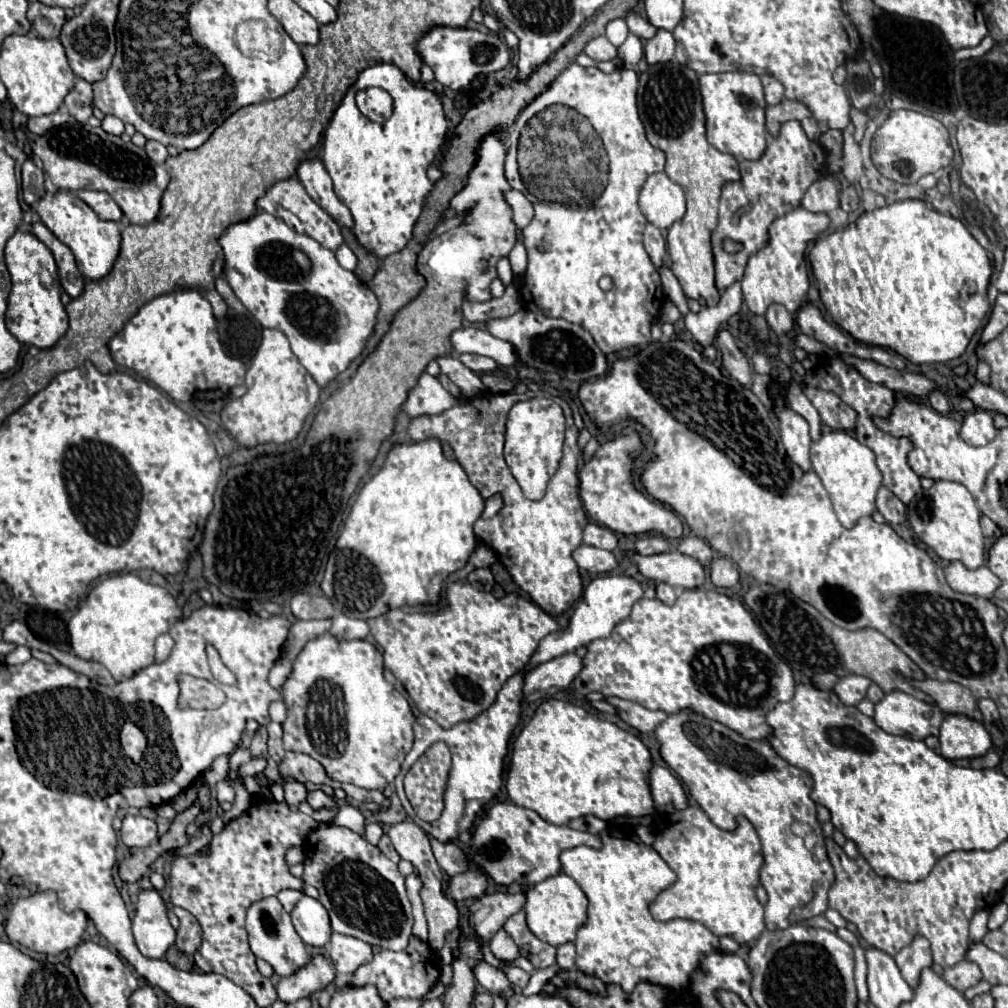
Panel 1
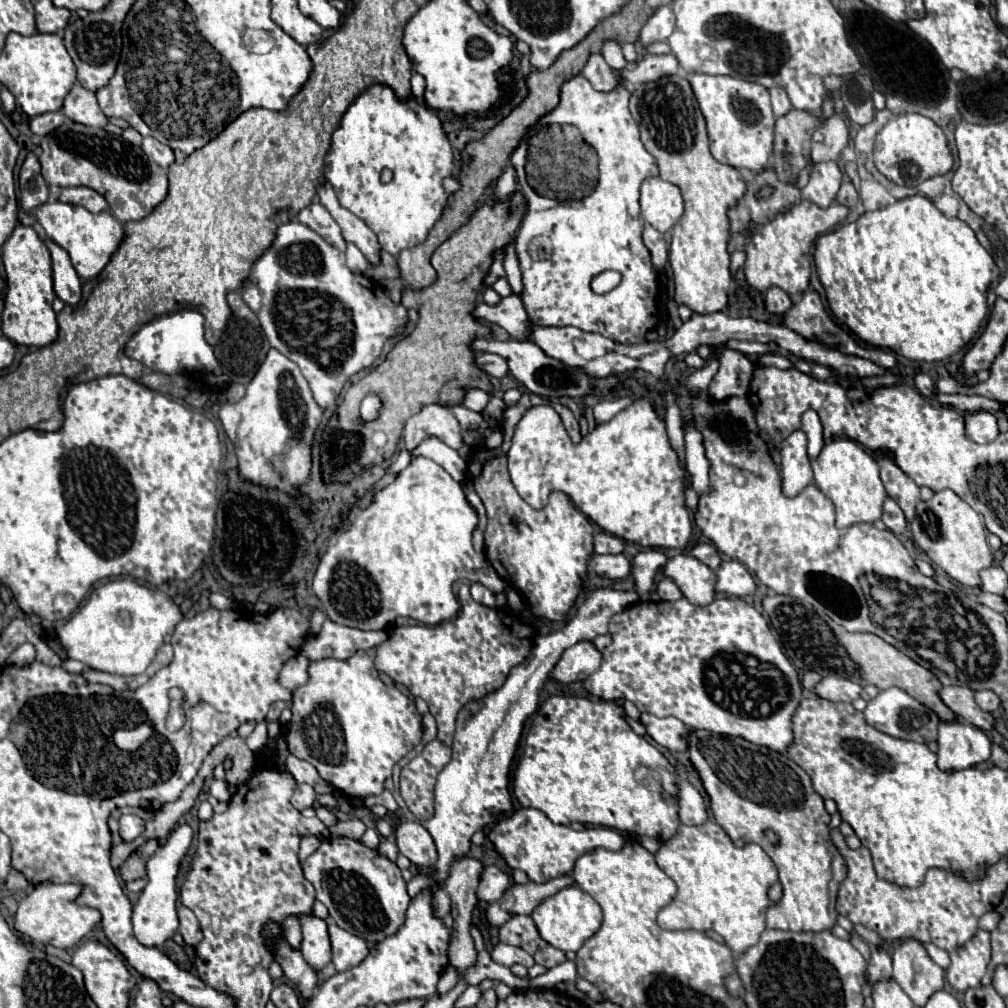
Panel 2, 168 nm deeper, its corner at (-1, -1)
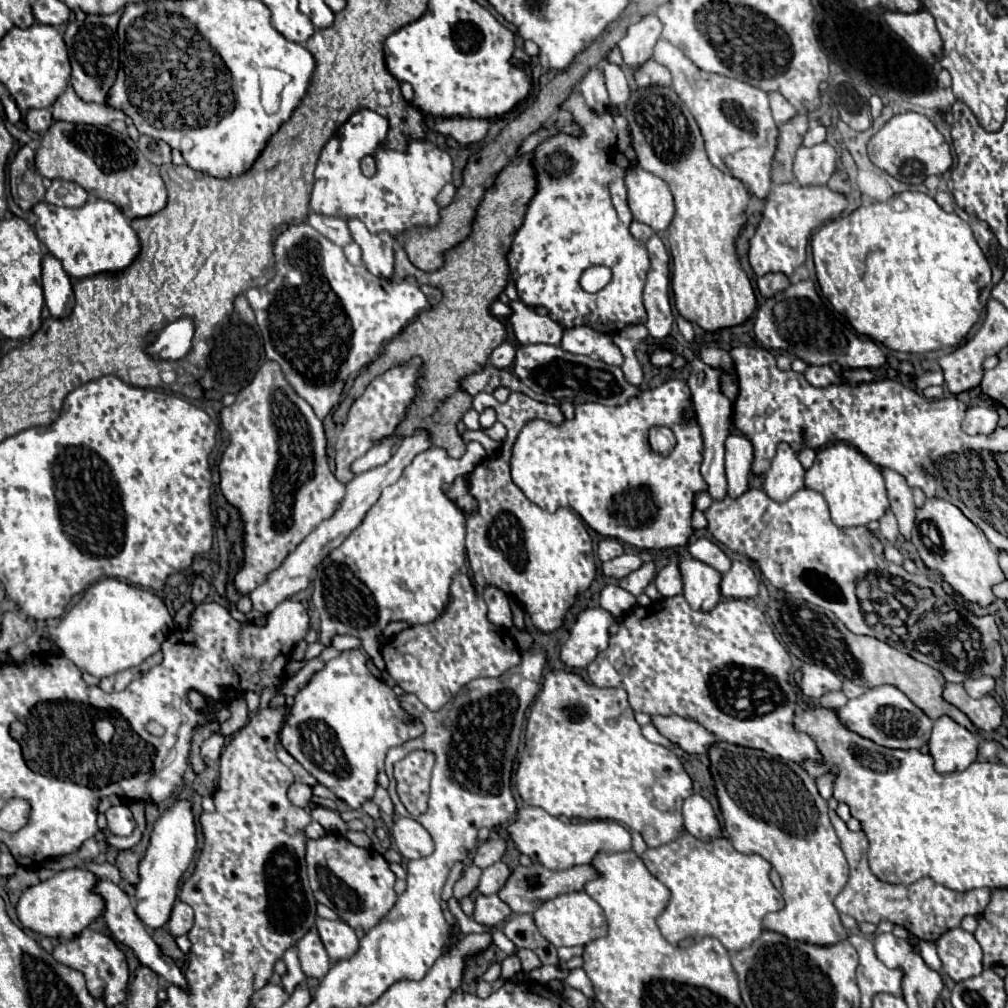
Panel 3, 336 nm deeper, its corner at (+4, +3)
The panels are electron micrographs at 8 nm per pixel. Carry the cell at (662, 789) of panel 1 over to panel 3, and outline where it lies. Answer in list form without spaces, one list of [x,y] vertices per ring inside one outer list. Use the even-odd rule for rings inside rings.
[[[693,793],[683,801],[683,823],[691,835],[703,841],[721,835],[719,821],[713,813],[713,807],[699,793]]]

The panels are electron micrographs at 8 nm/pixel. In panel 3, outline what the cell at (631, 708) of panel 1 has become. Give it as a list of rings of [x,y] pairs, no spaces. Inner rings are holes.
[[[653,715],[651,723],[663,737],[667,737],[671,743],[687,753],[707,753],[707,749],[715,741],[715,737],[697,721],[679,715]]]

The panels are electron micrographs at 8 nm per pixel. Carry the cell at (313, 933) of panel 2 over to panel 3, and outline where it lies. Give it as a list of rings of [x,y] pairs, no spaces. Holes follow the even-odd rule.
[[[315,931],[305,933],[297,941],[297,951],[299,951],[303,973],[307,977],[323,979],[325,973],[329,971],[329,957],[327,957],[327,951],[323,949],[323,943],[319,941],[319,935]]]

